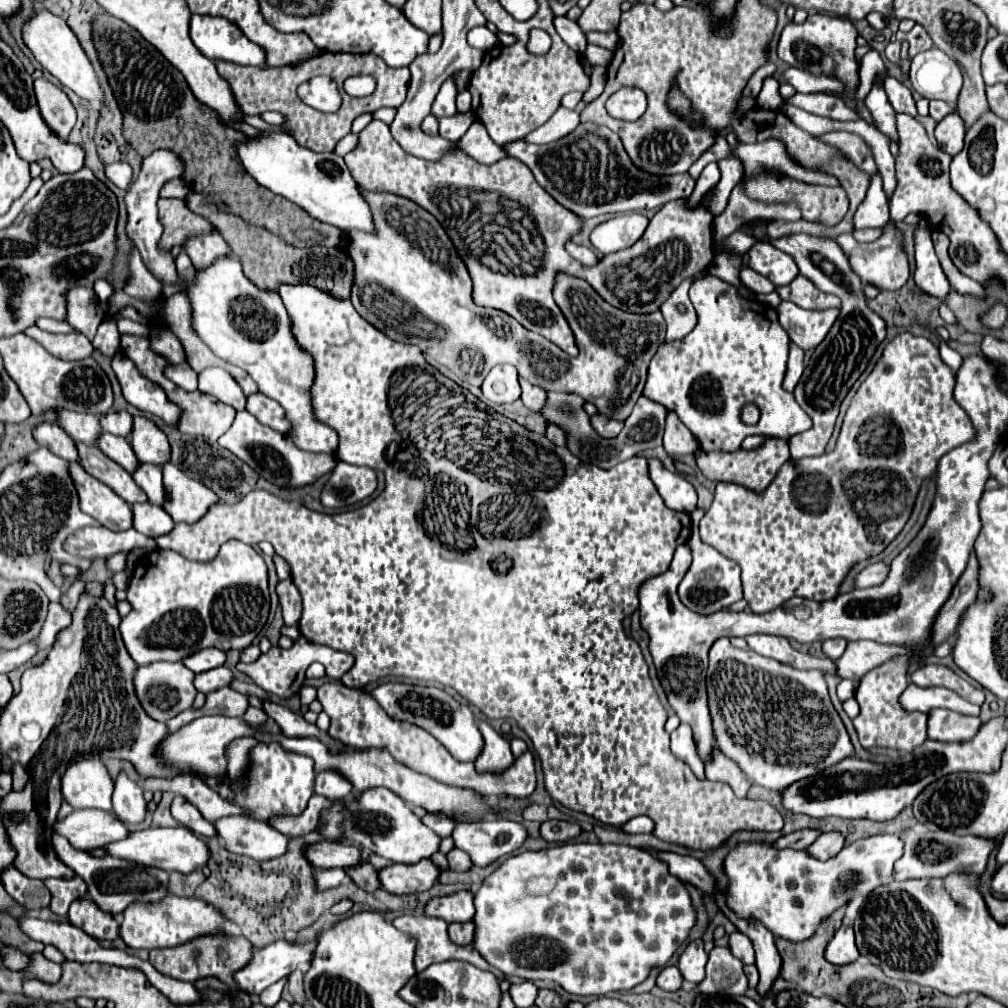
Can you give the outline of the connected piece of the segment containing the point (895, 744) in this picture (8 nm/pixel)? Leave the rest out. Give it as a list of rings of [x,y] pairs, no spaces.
[[[889,658],[885,666],[877,666],[861,678],[859,688],[855,692],[855,700],[859,702],[859,716],[853,720],[853,726],[857,730],[859,742],[863,748],[873,746],[885,746],[885,748],[897,748],[899,752],[911,752],[913,748],[921,746],[927,738],[927,716],[921,712],[907,712],[901,708],[899,696],[905,690],[905,672],[907,672],[907,658]]]

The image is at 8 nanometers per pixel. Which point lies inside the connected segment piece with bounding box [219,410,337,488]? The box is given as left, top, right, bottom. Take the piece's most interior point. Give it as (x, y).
(273, 455)

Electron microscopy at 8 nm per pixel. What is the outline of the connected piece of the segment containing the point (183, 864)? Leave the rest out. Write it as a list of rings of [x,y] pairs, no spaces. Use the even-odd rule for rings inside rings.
[[[145,828],[137,832],[129,832],[127,838],[111,842],[103,848],[109,856],[129,860],[129,862],[141,862],[143,866],[157,866],[161,870],[177,870],[183,874],[189,874],[195,866],[205,866],[209,860],[207,844],[191,834],[187,828]]]

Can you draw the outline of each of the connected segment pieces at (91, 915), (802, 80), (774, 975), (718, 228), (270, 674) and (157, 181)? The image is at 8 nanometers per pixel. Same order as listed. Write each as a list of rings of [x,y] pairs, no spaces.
[[[87,896],[71,902],[67,918],[73,926],[81,928],[93,938],[115,940],[119,936],[119,922],[113,918],[113,914],[103,914],[103,910],[97,910],[93,900]]]
[[[787,68],[783,74],[777,76],[777,80],[779,80],[779,84],[791,84],[797,92],[803,92],[803,94],[827,92],[827,90],[843,92],[845,90],[841,86],[841,82],[831,76],[813,76],[803,70],[797,70],[797,68]]]
[[[717,894],[717,904],[725,912],[725,916],[737,926],[737,930],[741,930],[743,934],[747,934],[751,938],[753,948],[755,948],[755,966],[759,970],[759,984],[755,986],[755,990],[761,998],[765,998],[771,992],[771,988],[781,972],[781,956],[777,954],[773,934],[769,930],[765,930],[761,924],[741,920],[733,912],[729,912],[729,908],[725,906],[723,894]]]
[[[733,188],[725,212],[714,218],[713,240],[715,242],[725,240],[727,234],[740,230],[745,222],[749,222],[753,218],[765,218],[765,222],[771,222],[771,220],[793,222],[793,220],[799,220],[801,214],[793,204],[789,204],[789,206],[759,204],[759,202],[749,200],[745,194],[741,194],[739,188]]]
[[[299,636],[289,650],[283,650],[279,646],[271,646],[269,652],[261,654],[255,662],[251,662],[251,664],[239,662],[237,670],[243,672],[243,674],[247,674],[265,692],[269,692],[273,696],[279,696],[279,698],[289,698],[289,696],[293,696],[293,694],[299,692],[299,688],[301,688],[301,684],[305,680],[305,670],[307,670],[307,666],[311,662],[321,662],[327,668],[327,676],[339,680],[353,666],[353,656],[347,654],[347,652],[333,650],[329,646],[317,646],[317,644],[309,642],[309,640],[305,640],[303,636]]]
[[[155,150],[153,154],[149,154],[143,160],[141,172],[137,176],[137,180],[131,184],[131,188],[127,190],[125,202],[127,202],[127,210],[129,210],[129,222],[127,222],[127,234],[133,240],[133,244],[137,246],[141,260],[145,264],[145,268],[155,276],[155,278],[165,278],[165,282],[177,282],[177,270],[175,270],[175,262],[171,258],[171,254],[161,252],[157,248],[157,242],[161,238],[161,224],[157,220],[157,198],[159,198],[159,190],[165,182],[173,180],[173,178],[181,178],[181,174],[185,172],[185,162],[181,164],[181,158],[177,158],[177,154],[173,154],[171,150]]]

